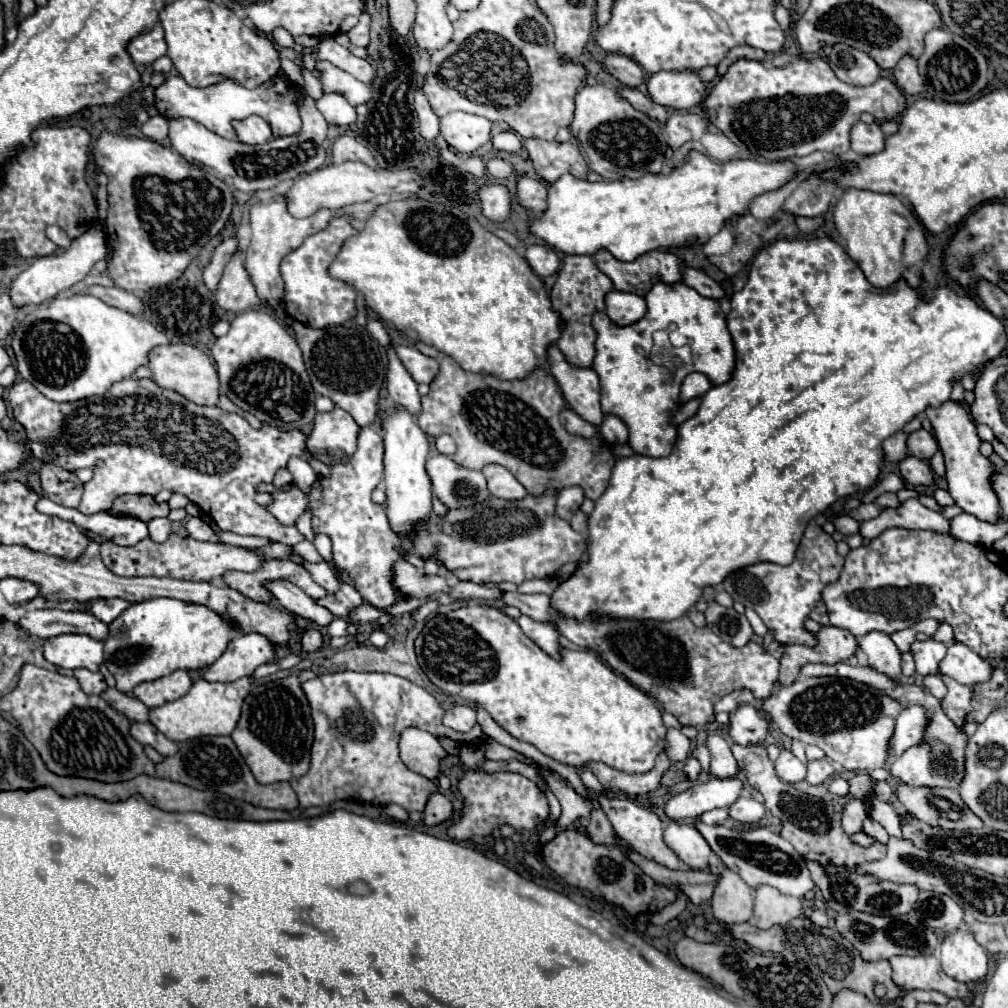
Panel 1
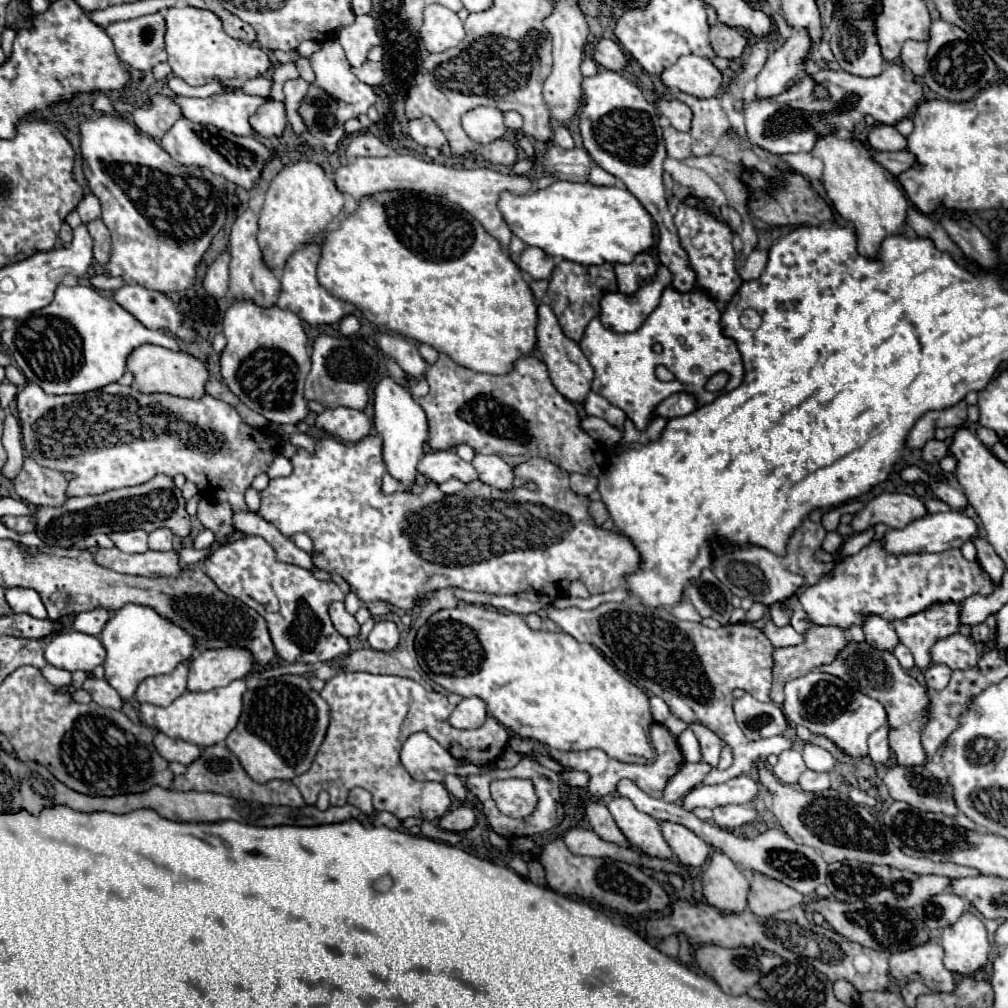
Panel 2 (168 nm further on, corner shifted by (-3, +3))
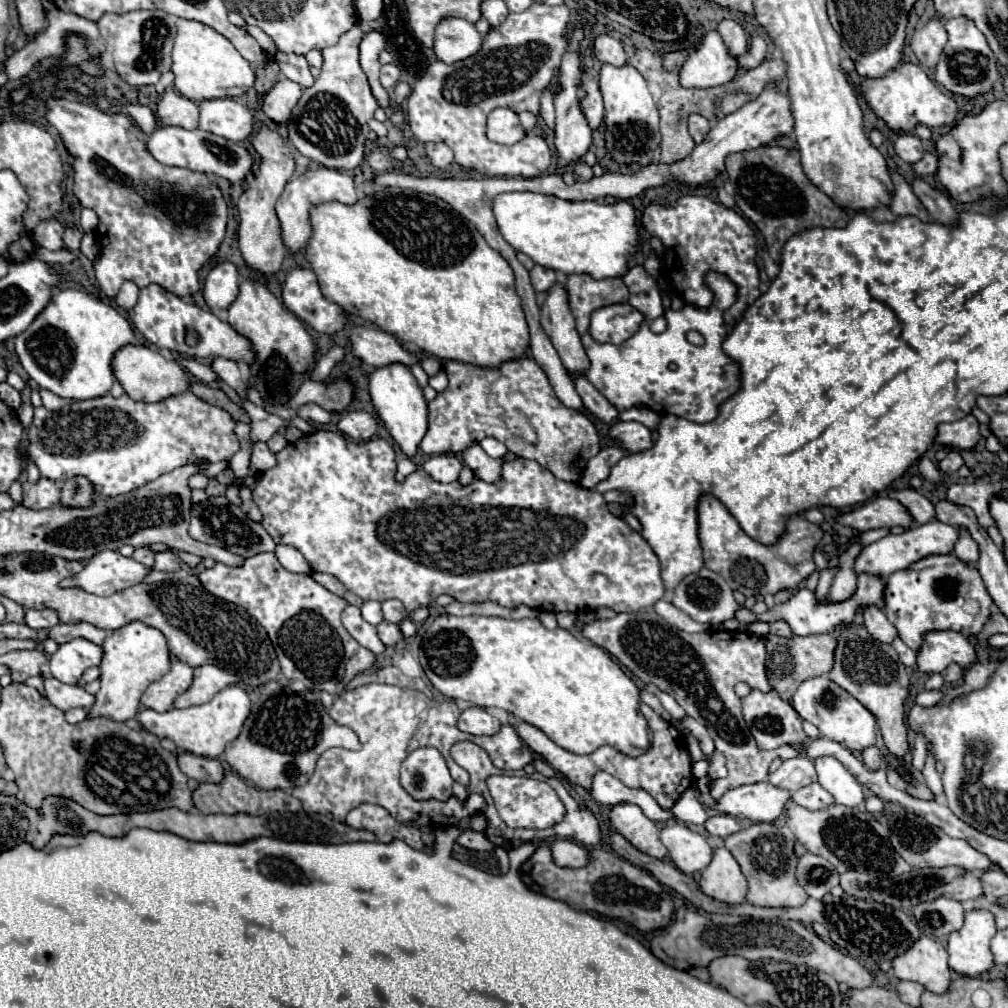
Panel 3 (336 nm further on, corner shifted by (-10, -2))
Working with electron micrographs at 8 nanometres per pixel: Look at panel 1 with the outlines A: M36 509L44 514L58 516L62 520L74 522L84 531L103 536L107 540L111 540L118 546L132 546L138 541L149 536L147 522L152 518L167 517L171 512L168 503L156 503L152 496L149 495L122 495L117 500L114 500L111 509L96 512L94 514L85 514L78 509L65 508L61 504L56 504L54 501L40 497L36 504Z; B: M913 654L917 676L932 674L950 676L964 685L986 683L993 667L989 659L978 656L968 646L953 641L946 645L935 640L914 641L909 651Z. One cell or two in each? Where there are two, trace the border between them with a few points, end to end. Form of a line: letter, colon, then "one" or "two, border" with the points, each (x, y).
A: two, border (110, 509), (119, 513), (135, 515), (146, 522)
B: two, border (947, 645), (946, 653), (938, 665), (939, 673)

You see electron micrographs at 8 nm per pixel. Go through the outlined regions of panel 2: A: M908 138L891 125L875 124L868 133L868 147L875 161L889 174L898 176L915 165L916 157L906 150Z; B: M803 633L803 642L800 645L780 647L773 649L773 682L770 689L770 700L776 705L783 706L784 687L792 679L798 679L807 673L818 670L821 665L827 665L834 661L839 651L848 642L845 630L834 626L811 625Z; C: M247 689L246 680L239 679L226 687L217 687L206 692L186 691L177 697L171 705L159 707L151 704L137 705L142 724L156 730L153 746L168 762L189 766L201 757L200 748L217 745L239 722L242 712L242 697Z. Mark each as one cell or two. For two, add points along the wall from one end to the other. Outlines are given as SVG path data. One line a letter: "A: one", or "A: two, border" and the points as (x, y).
A: two, border (905, 150), (888, 151), (872, 151)
B: one
C: two, border (157, 731), (162, 731), (174, 738), (182, 738), (200, 747)

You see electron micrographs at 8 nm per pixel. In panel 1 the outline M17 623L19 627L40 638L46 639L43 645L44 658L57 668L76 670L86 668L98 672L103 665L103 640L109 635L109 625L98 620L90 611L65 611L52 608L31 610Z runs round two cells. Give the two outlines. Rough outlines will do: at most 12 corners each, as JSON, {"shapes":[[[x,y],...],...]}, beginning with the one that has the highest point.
{"shapes":[[[31,610],[17,623],[43,639],[87,634],[106,640],[109,625],[90,611]],[[60,634],[43,645],[57,668],[103,665],[103,641],[87,634]]]}

